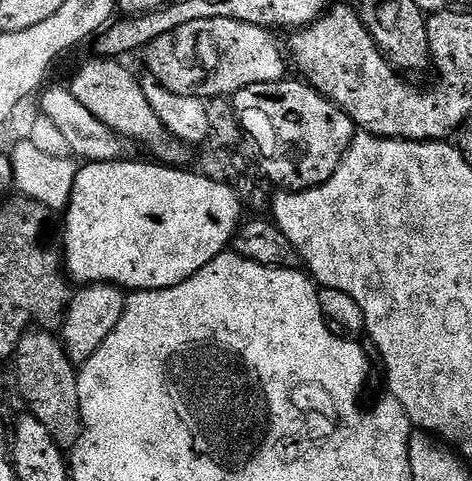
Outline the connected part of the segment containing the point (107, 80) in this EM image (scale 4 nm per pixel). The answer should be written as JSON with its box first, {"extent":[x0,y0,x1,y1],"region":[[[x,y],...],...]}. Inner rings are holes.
{"extent":[68,55,168,145],"region":[[[97,55],[91,57],[91,61],[84,62],[75,71],[74,78],[68,82],[69,91],[76,95],[76,100],[83,107],[88,107],[88,111],[92,111],[92,115],[100,123],[104,123],[104,127],[108,127],[127,142],[135,141],[138,145],[162,145],[168,141],[164,123],[160,123],[152,107],[148,107],[148,99],[142,90],[142,81],[134,78],[122,66],[121,60]]]}

